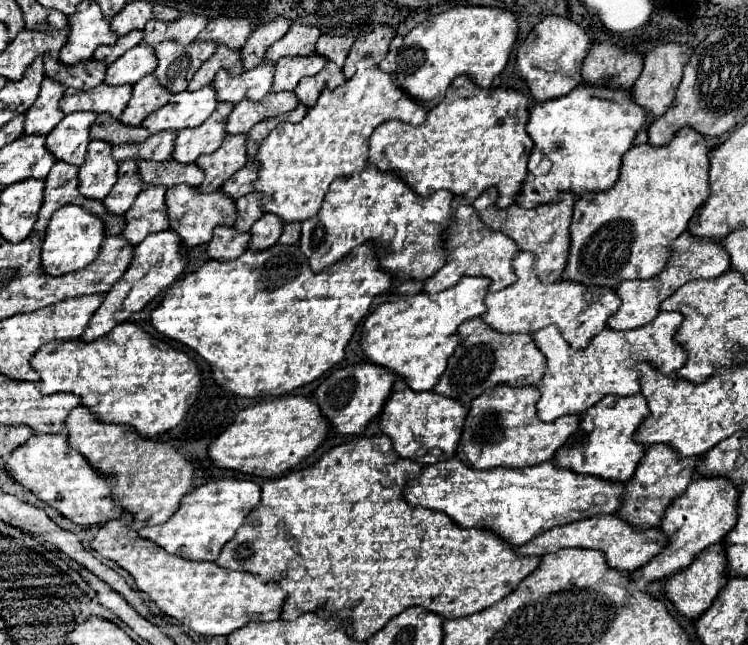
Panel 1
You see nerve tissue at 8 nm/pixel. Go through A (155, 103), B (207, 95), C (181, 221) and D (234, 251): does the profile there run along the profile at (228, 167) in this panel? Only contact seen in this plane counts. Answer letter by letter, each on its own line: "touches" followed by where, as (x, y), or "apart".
A: apart
B: apart
C: touches (206, 192)
D: apart

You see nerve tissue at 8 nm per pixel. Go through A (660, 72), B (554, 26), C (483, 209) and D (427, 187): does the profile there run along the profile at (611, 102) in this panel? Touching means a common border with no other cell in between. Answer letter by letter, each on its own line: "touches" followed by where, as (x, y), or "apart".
A: touches (639, 105)
B: touches (559, 96)
C: touches (545, 204)
D: touches (528, 156)

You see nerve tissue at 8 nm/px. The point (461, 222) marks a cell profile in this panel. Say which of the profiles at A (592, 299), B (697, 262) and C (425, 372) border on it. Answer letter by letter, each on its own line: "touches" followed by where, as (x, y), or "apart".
A: touches (514, 276)
B: apart
C: touches (457, 282)

